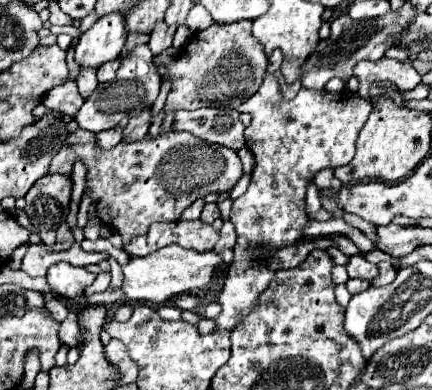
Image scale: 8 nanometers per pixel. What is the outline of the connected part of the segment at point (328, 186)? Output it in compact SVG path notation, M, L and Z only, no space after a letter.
M321 170L317 176L315 176L315 186L319 190L341 190L341 182L333 176L333 170Z

